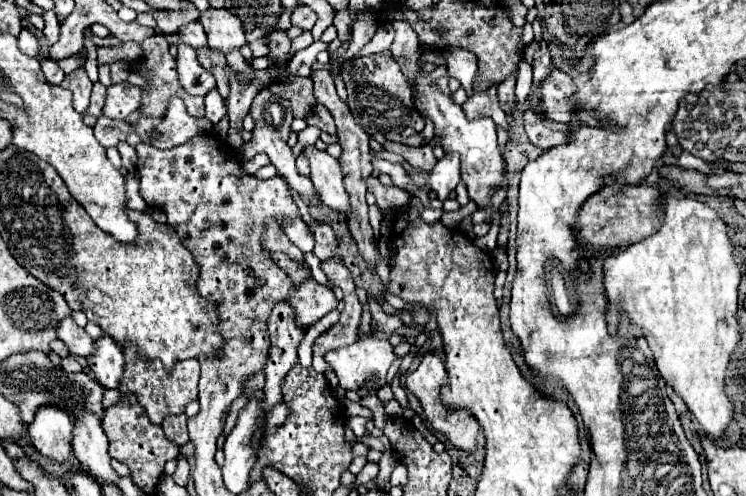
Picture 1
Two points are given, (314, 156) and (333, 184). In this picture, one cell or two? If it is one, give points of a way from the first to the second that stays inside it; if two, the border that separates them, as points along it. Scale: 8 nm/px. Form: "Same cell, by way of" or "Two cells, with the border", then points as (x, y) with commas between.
Same cell, by way of (324, 168)

